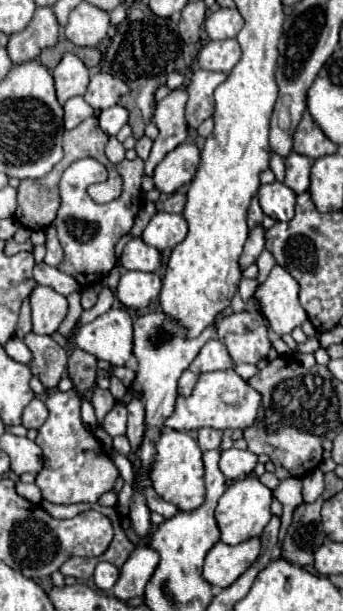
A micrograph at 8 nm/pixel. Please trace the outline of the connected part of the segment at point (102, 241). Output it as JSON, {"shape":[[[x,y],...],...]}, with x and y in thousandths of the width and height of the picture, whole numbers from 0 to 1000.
{"shape":[[[399,257],[394,264],[353,264],[347,283],[359,286],[359,316],[347,326],[283,336],[259,319],[254,306],[294,290],[294,270],[277,260],[230,260],[207,267],[172,300],[178,309],[178,339],[166,345],[160,375],[190,411],[190,424],[166,434],[172,444],[207,450],[230,466],[277,466],[312,453],[312,447],[335,437],[335,398],[388,372],[399,345],[417,332],[411,319],[411,293],[417,293],[417,264]]]}

